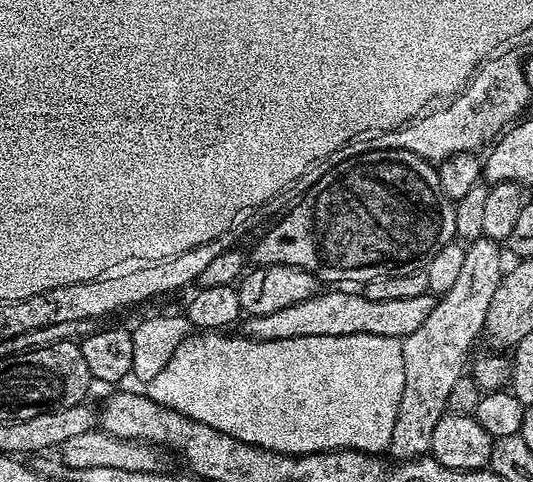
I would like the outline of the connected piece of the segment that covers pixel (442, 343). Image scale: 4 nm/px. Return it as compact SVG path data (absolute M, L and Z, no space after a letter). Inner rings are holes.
M487 239L471 242L465 248L466 259L462 263L462 272L458 274L458 280L454 282L454 287L450 287L450 291L446 291L437 300L430 315L426 315L422 327L418 327L418 331L414 331L414 335L406 335L401 340L406 383L402 387L402 399L398 403L397 419L394 420L394 435L390 435L390 443L387 448L387 452L393 453L391 456L397 462L414 461L418 457L431 454L434 427L438 427L438 419L442 419L448 412L448 400L454 383L458 383L458 379L465 376L466 370L469 368L470 356L468 357L468 352L471 351L476 337L478 341L484 330L486 311L490 311L494 291L498 291L498 283L502 276L500 249L501 246L497 242Z

